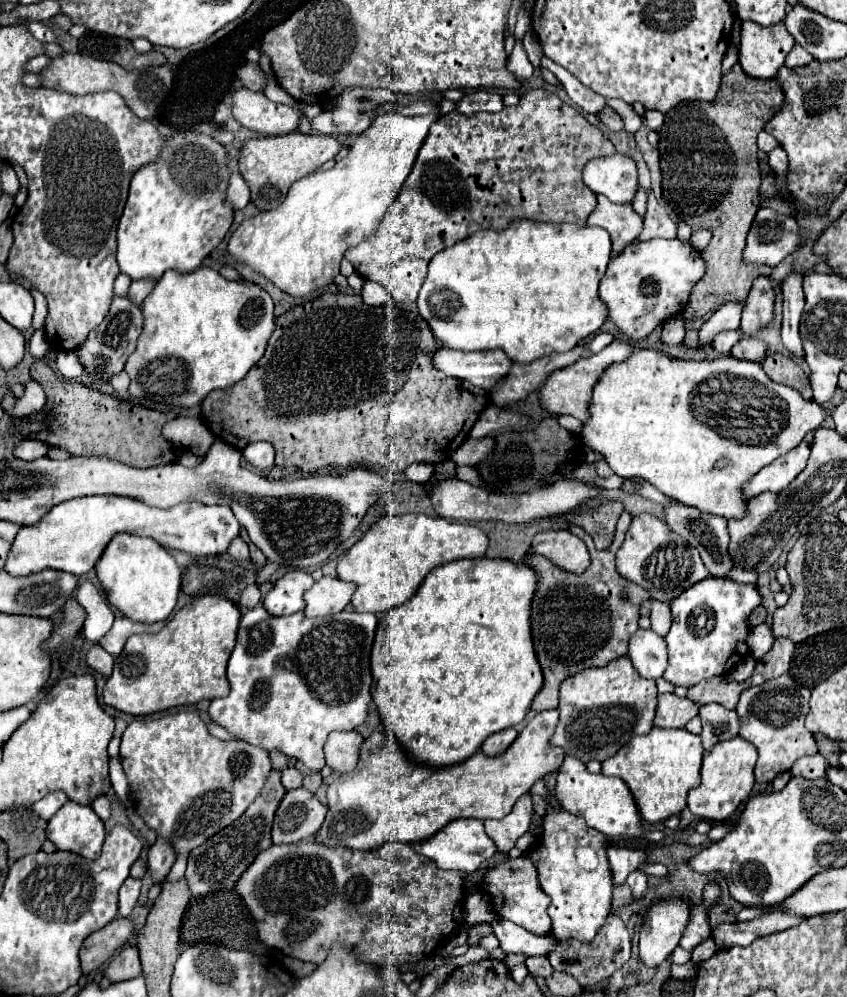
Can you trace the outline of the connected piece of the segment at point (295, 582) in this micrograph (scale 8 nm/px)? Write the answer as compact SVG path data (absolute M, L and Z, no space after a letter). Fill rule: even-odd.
M293 570L287 572L283 578L279 578L273 586L273 590L265 596L263 604L271 616L291 616L305 608L303 594L307 588L311 588L313 578L307 572Z

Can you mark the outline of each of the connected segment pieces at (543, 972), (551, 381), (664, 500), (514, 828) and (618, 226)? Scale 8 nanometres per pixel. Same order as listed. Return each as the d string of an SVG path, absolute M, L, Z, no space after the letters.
M529 956L529 958L525 960L525 964L527 964L529 972L531 972L533 976L539 976L539 978L547 978L547 976L551 976L551 972L555 972L545 956Z
M615 340L611 342L605 350L601 350L599 354L593 354L593 356L587 356L587 358L581 358L577 360L575 364L555 372L551 378L547 378L545 386L539 390L539 398L541 398L541 406L553 414L569 414L569 416L575 416L577 420L581 420L581 424L587 424L587 408L589 408L589 402L591 402L591 392L599 380L599 376L603 376L603 372L611 366L611 364L617 364L617 362L623 362L627 360L627 356L631 356L631 352L635 352L635 344L629 342L629 340Z
M631 478L631 480L634 480L635 482L639 482L641 484L639 495L643 496L644 498L656 501L661 505L668 504L672 500L671 498L665 496L662 492L657 490L650 483L641 478Z
M523 794L505 818L485 820L485 832L493 838L501 852L509 852L515 846L517 838L529 830L531 816L533 816L531 794Z
M597 196L597 208L589 216L587 224L605 228L609 232L613 254L623 252L623 248L629 246L643 230L643 220L635 214L631 206L611 204L611 200L607 200L605 196Z

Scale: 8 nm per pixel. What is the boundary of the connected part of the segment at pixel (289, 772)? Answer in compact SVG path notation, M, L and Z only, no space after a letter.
M287 768L287 770L283 770L283 774L281 774L281 784L283 784L287 790L299 788L301 782L303 782L303 776L301 776L299 770L295 770L295 768Z

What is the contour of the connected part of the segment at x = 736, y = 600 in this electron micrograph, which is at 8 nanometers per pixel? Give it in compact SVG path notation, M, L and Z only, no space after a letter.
M709 576L677 596L671 602L673 626L665 636L669 648L669 666L663 674L673 686L691 688L699 680L725 676L733 662L731 656L739 650L739 644L747 640L751 626L751 612L763 604L763 596L755 584L739 584L729 578Z

